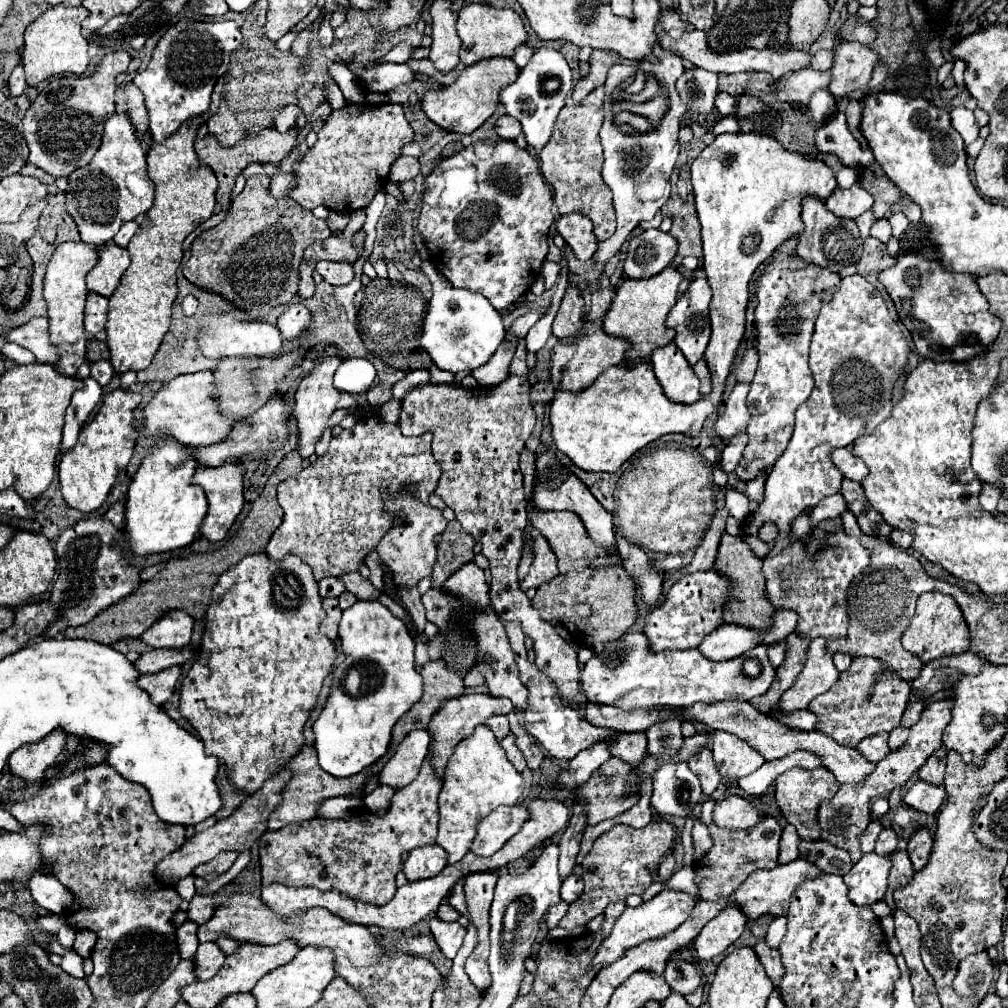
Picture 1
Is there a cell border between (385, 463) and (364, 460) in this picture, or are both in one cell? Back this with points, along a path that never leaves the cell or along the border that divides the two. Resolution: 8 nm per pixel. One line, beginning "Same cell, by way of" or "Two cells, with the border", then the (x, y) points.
Same cell, by way of (375, 462)

